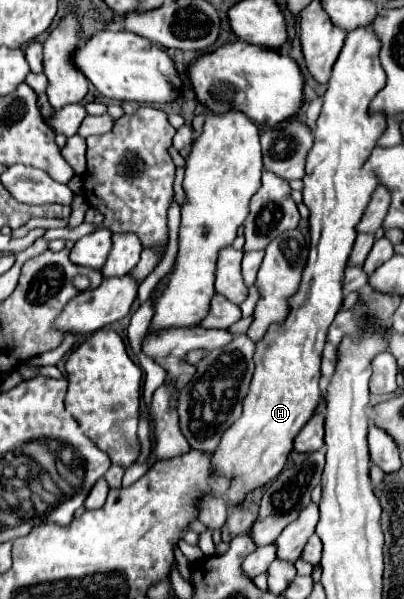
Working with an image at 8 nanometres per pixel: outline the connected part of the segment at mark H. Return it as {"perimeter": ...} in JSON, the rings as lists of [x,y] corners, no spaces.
{"perimeter":[[[372,25],[352,29],[348,31],[348,41],[344,43],[344,49],[334,63],[332,77],[328,81],[328,89],[324,95],[324,105],[320,111],[320,117],[316,121],[314,131],[314,147],[308,153],[306,159],[306,177],[304,177],[304,205],[310,209],[310,253],[308,253],[308,265],[304,267],[300,289],[288,297],[288,315],[284,321],[272,323],[264,335],[256,343],[256,371],[248,389],[248,397],[244,399],[244,411],[242,417],[228,429],[228,433],[222,435],[222,441],[216,449],[216,455],[212,457],[212,467],[216,475],[224,473],[236,473],[230,489],[226,491],[224,499],[228,505],[240,503],[244,495],[260,485],[266,485],[268,481],[274,481],[278,473],[284,469],[284,463],[292,451],[292,441],[298,435],[298,431],[310,421],[314,415],[318,403],[320,403],[320,353],[324,351],[326,343],[326,331],[330,323],[334,321],[334,315],[344,303],[342,293],[342,279],[344,269],[348,265],[348,257],[352,253],[352,245],[356,239],[356,221],[364,215],[364,209],[368,207],[368,197],[372,197],[374,189],[378,187],[376,173],[370,169],[364,169],[364,161],[368,159],[368,153],[376,147],[378,139],[386,131],[386,117],[384,113],[370,113],[370,101],[372,97],[384,89],[386,73],[378,61],[380,53],[380,39],[372,33]]]}

